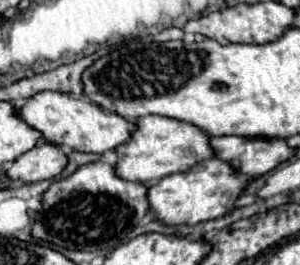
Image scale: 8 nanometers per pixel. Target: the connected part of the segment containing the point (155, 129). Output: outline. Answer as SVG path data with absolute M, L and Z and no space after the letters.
M165 116L139 118L137 130L133 132L131 140L117 148L117 154L121 156L119 162L115 164L117 176L125 180L153 184L161 180L161 176L169 176L173 172L187 172L189 168L193 168L193 164L215 156L209 140L211 136L205 130L189 122L181 122L175 118L165 118Z

